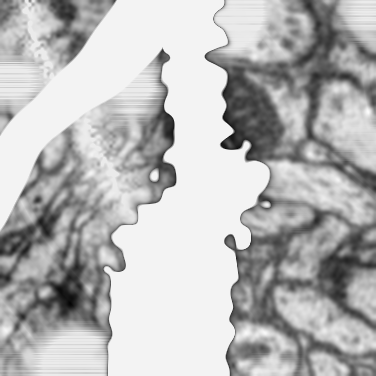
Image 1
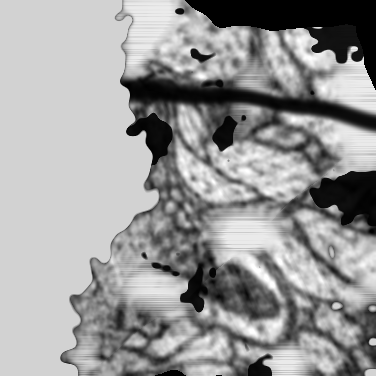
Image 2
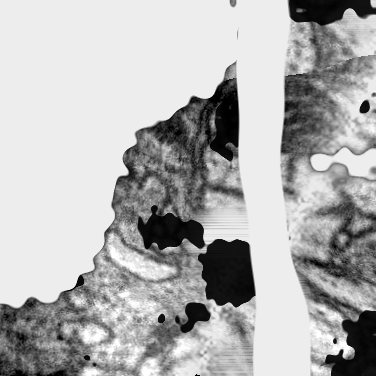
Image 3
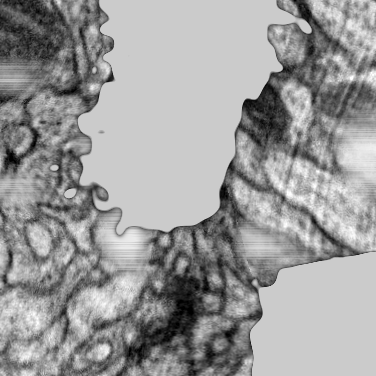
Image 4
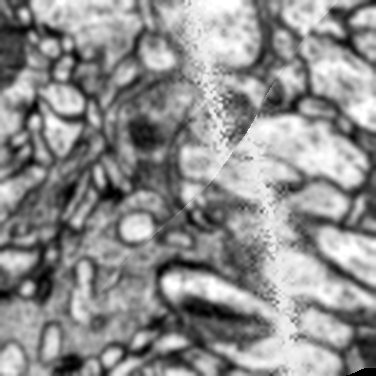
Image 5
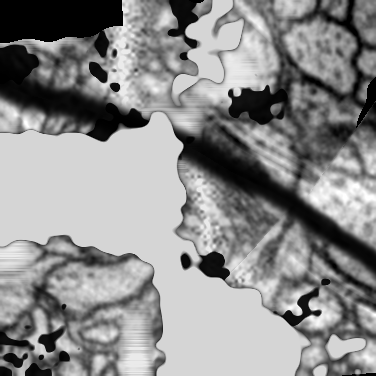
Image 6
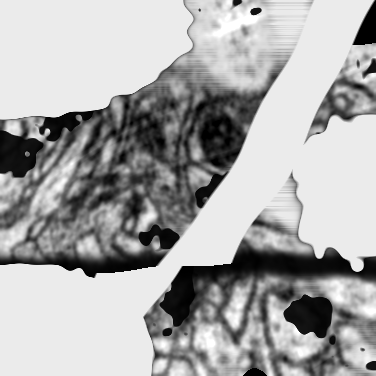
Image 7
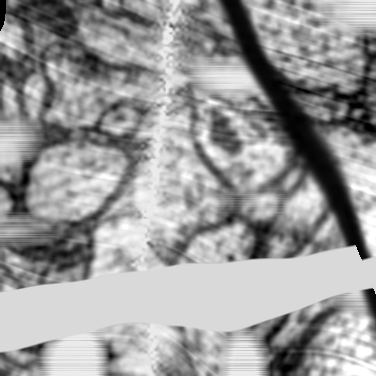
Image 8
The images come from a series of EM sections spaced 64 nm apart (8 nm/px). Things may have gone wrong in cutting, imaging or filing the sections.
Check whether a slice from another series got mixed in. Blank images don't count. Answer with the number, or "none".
8

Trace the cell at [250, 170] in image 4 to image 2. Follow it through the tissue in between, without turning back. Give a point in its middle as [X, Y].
[191, 127]

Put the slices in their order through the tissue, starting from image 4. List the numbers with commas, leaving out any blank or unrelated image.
4, 6, 7, 3, 1, 5, 2

